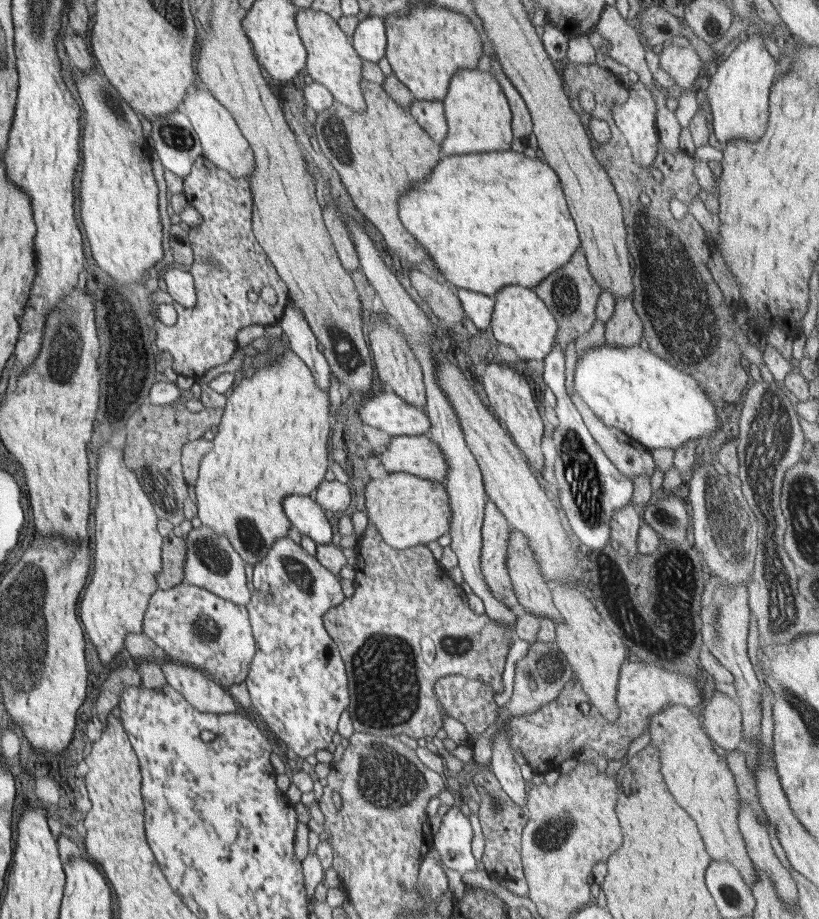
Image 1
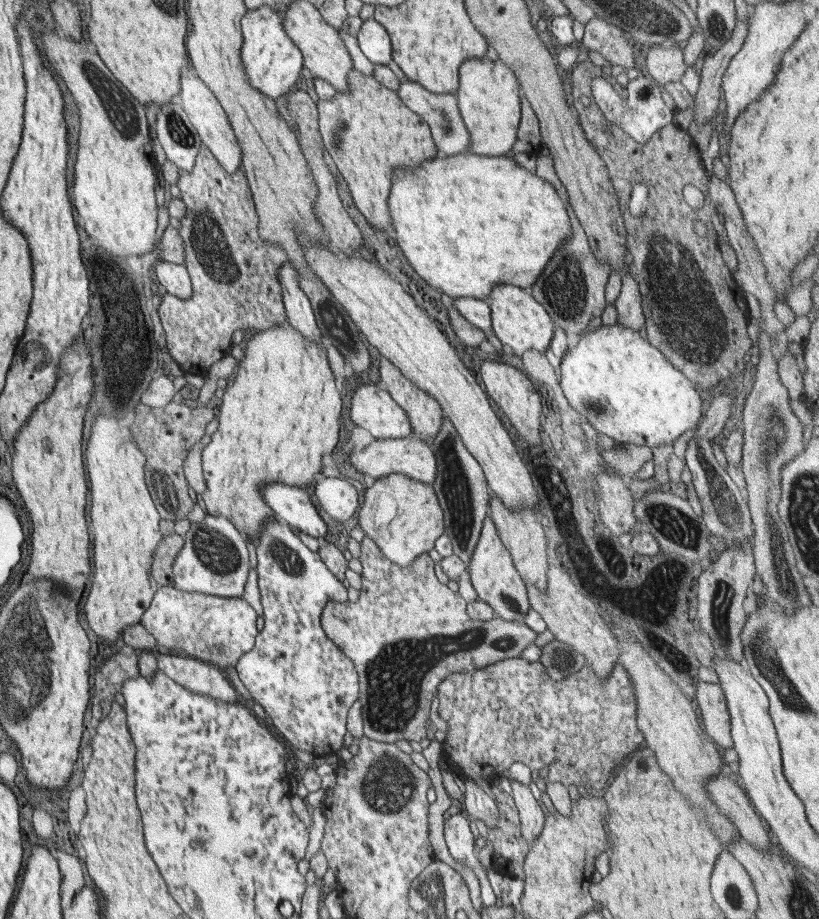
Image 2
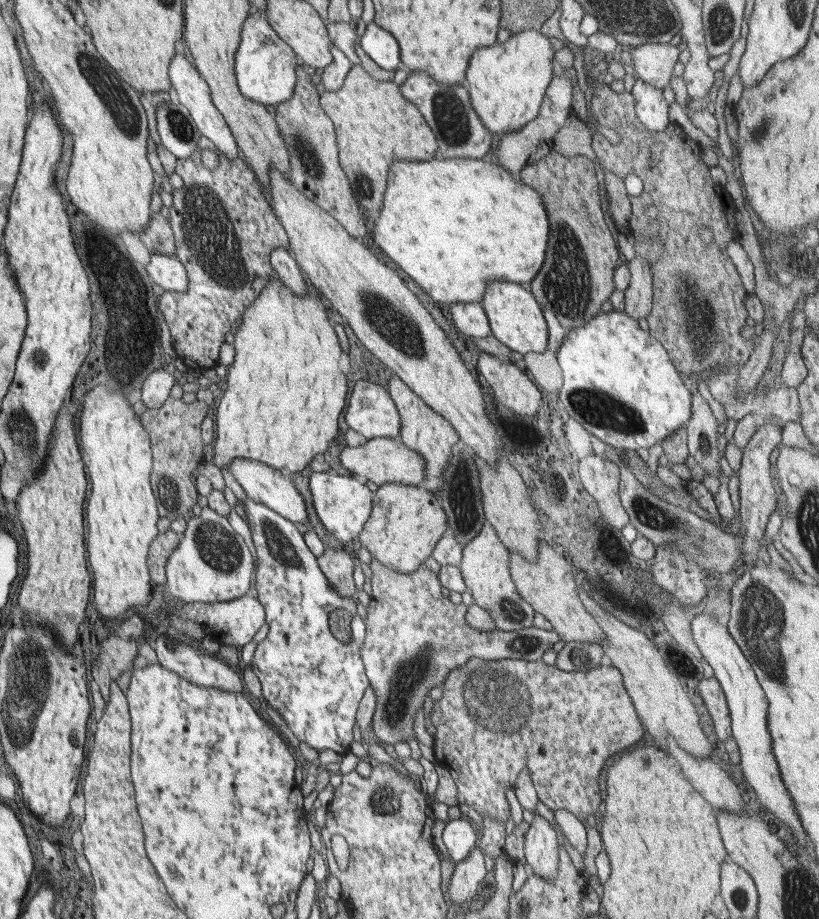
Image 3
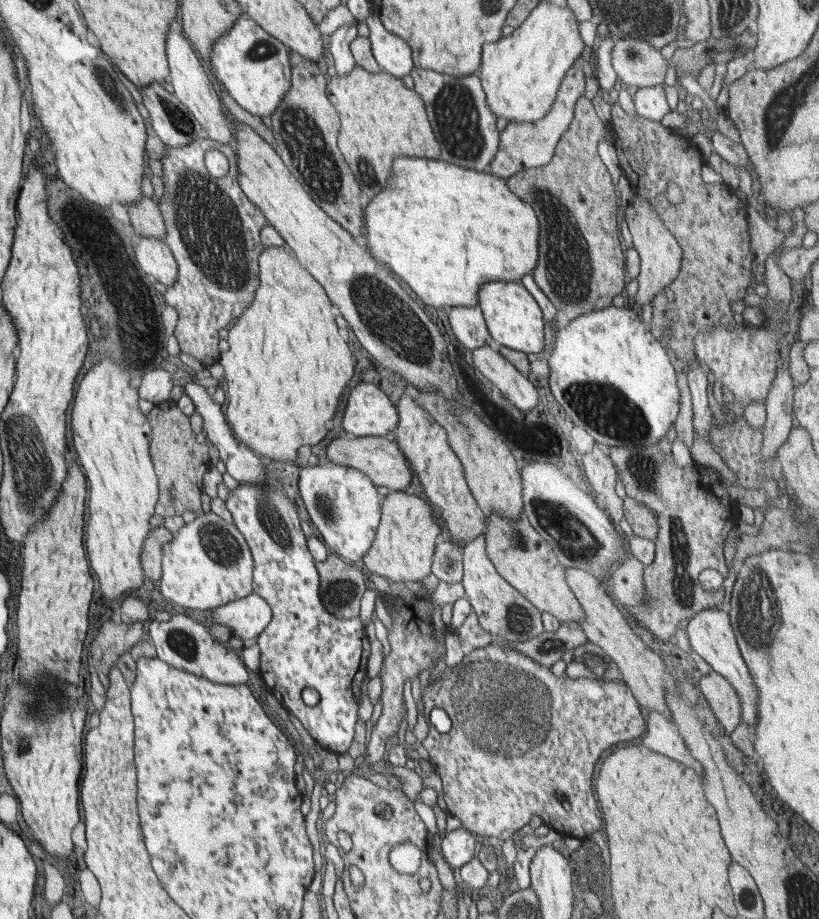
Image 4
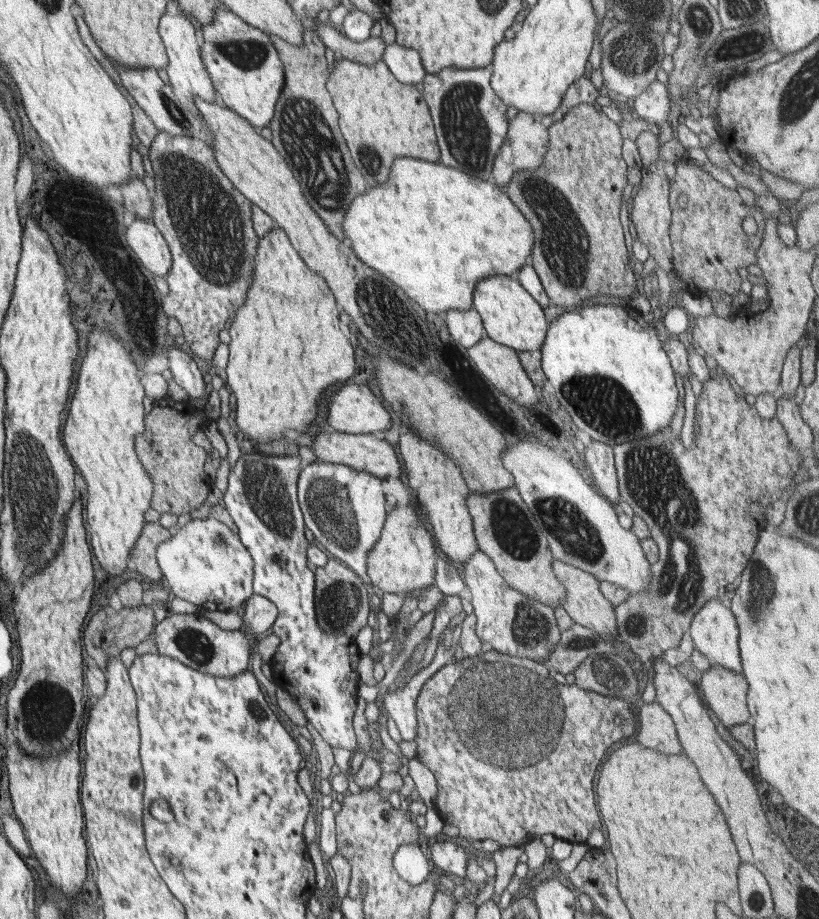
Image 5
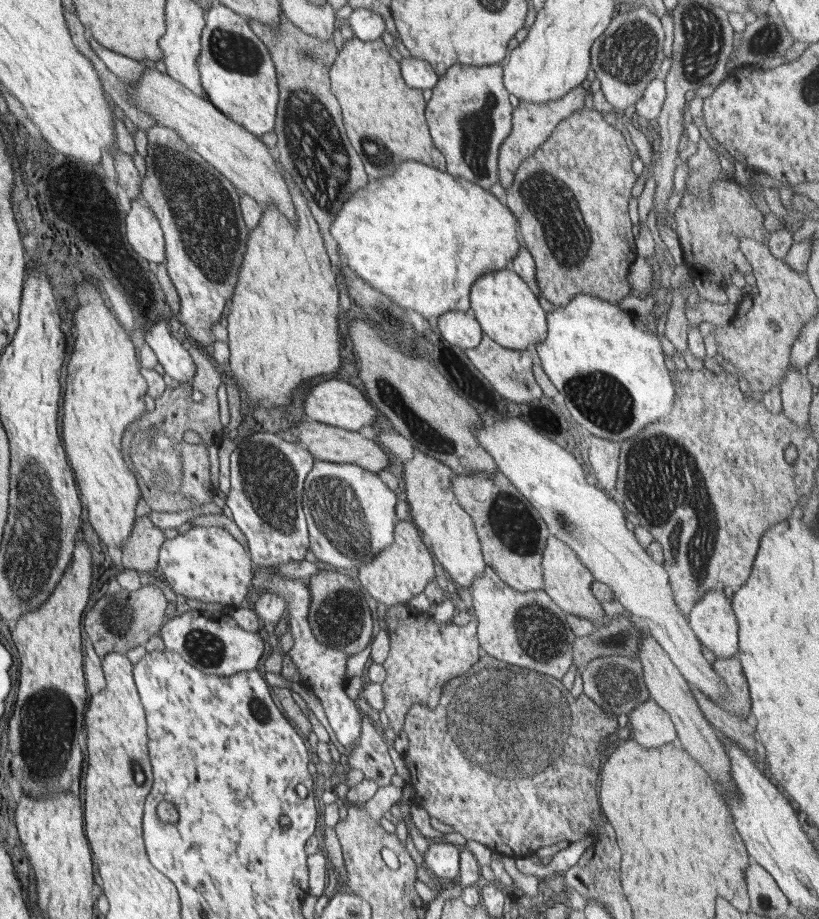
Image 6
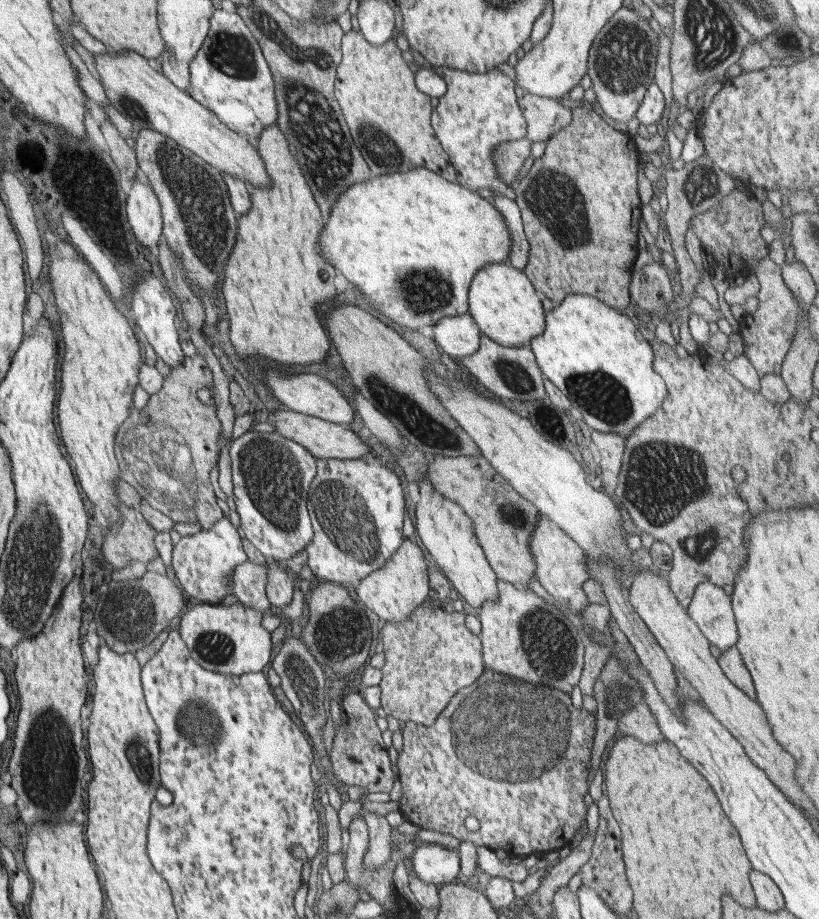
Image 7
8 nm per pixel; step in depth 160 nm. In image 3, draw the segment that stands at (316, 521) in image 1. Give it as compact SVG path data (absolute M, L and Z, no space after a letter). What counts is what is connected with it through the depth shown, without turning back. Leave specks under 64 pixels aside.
M245 458L232 460L229 464L229 471L242 486L248 498L264 504L264 507L270 508L273 512L292 522L309 522L304 499L286 473L260 461Z

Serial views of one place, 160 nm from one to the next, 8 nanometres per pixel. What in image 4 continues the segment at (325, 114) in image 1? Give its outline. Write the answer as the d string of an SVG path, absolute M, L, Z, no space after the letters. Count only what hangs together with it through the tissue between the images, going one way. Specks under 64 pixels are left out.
M357 64L348 74L329 78L326 92L342 120L338 146L350 164L352 174L360 182L364 207L386 186L386 178L390 176L395 158L440 158L441 148L424 101L416 91L407 88L402 79L384 69L371 73Z

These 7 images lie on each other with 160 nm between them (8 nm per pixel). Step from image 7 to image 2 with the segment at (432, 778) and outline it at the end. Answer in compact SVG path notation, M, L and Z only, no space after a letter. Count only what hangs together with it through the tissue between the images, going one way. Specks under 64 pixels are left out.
M506 659L476 670L453 672L439 684L437 693L439 717L447 724L442 758L463 780L480 776L484 782L493 782L495 776L506 775L510 765L520 761L530 767L533 781L541 792L546 790L544 779L538 775L542 768L548 770L551 782L600 790L612 770L644 742L643 732L637 725L634 687L620 662L599 683L588 664L566 678L553 679L540 661Z

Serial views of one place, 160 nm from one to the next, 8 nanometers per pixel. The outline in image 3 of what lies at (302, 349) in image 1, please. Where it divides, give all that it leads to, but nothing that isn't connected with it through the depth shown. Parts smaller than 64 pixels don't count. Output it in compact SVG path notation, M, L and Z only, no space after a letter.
M284 247L275 248L271 252L271 265L287 292L305 295L308 292L308 280L298 266L297 260Z

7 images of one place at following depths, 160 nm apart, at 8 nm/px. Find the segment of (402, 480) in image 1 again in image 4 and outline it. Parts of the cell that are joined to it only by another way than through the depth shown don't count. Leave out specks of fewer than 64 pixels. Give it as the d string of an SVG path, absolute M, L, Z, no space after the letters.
M402 491L386 495L372 546L361 559L362 564L378 576L392 582L421 581L431 572L436 538L441 533L442 521L432 514L432 506L420 497Z

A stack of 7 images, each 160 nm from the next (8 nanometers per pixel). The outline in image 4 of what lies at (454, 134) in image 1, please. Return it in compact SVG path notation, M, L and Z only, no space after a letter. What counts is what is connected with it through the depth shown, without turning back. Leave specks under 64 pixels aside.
M540 1L523 24L509 37L483 46L480 77L488 106L498 117L534 122L547 115L557 97L564 75L579 63L584 42L570 7Z

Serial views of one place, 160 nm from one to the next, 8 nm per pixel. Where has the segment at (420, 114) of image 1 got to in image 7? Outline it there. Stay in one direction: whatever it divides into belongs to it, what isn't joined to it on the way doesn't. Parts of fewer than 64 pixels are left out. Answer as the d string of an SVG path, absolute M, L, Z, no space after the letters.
M414 49L411 54L417 66L434 70L447 84L447 91L433 108L431 125L441 147L449 154L458 183L471 190L496 188L504 192L506 186L497 177L493 152L503 142L520 140L527 136L526 119L517 101L514 81L495 67L484 74L466 72L446 66L435 67Z

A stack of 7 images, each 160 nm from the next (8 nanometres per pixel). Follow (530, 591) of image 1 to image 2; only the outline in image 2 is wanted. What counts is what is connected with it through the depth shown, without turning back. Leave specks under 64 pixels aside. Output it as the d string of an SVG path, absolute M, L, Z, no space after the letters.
M490 494L489 500L492 523L497 528L502 544L510 551L516 570L520 573L521 579L526 584L536 585L542 592L545 591L549 569L548 556L546 555L546 536L540 520L539 514L534 514L534 510L526 508L520 512L508 510L494 494Z

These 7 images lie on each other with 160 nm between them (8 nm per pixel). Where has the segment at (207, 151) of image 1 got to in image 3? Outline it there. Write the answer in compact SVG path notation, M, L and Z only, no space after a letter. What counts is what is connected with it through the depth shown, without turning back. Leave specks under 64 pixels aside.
M178 49L172 57L169 64L169 77L174 90L178 94L178 100L181 105L184 105L190 113L194 122L194 129L199 136L209 138L227 159L234 160L240 156L239 148L222 113L216 108L213 103L209 84L202 78L202 75L197 71L197 68L192 66L192 62L186 58L181 49Z

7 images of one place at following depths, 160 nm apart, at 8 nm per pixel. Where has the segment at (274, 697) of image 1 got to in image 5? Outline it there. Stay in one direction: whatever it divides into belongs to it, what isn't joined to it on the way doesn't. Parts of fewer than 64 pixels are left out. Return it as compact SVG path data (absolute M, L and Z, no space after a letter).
M246 447L236 464L229 469L228 488L221 496L225 510L230 513L239 530L242 544L253 558L253 592L271 600L278 609L276 622L271 626L272 634L276 634L281 640L269 663L274 682L296 699L300 708L303 708L307 721L330 746L346 748L354 753L358 742L352 727L352 718L356 714L357 689L360 682L356 668L361 656L354 639L345 634L328 634L317 623L315 571L306 557L309 542L304 535L305 520L297 497L301 466L302 460L299 456L265 455Z

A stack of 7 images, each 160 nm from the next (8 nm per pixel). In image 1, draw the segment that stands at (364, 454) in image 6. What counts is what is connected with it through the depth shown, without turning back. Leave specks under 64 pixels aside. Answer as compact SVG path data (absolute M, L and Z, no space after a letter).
M428 434L417 436L393 436L386 452L376 454L388 473L406 473L444 482L447 460Z

